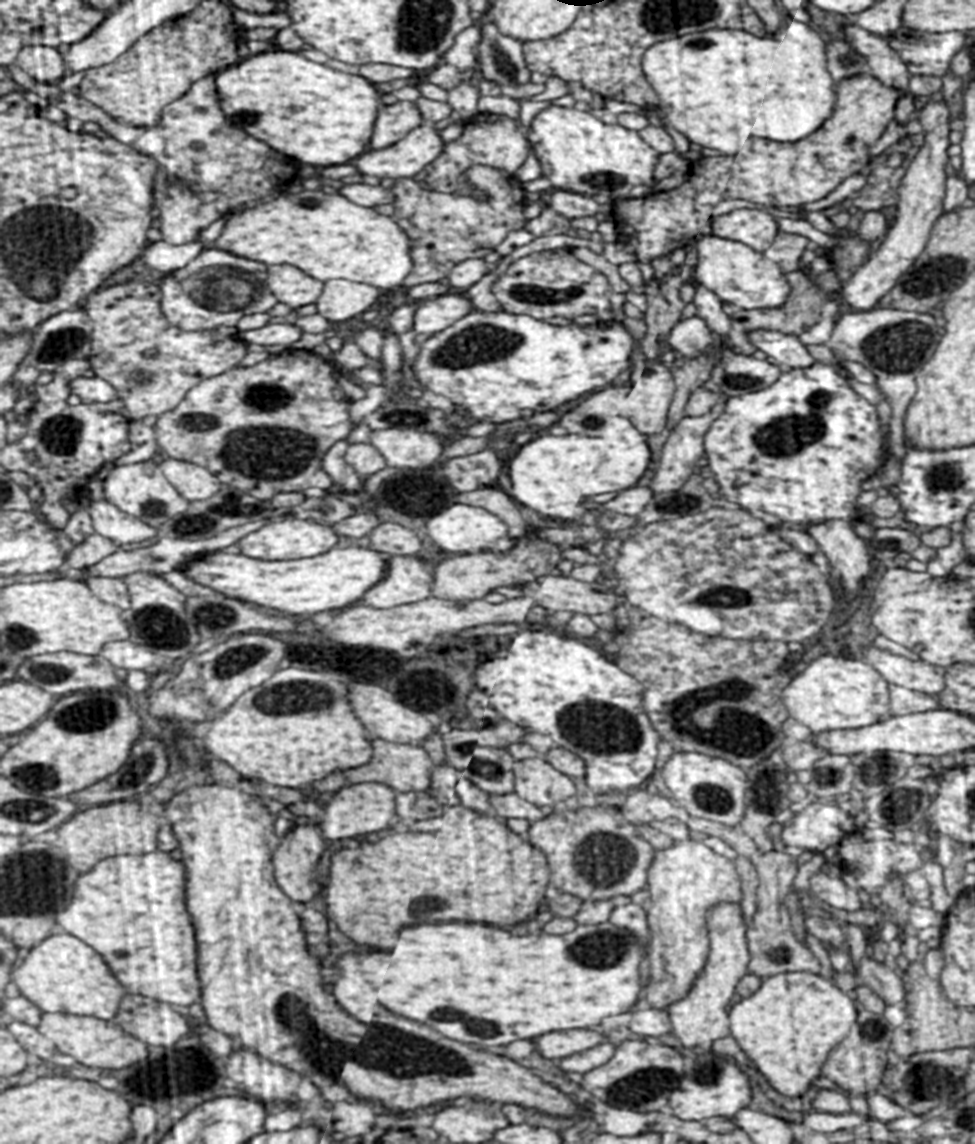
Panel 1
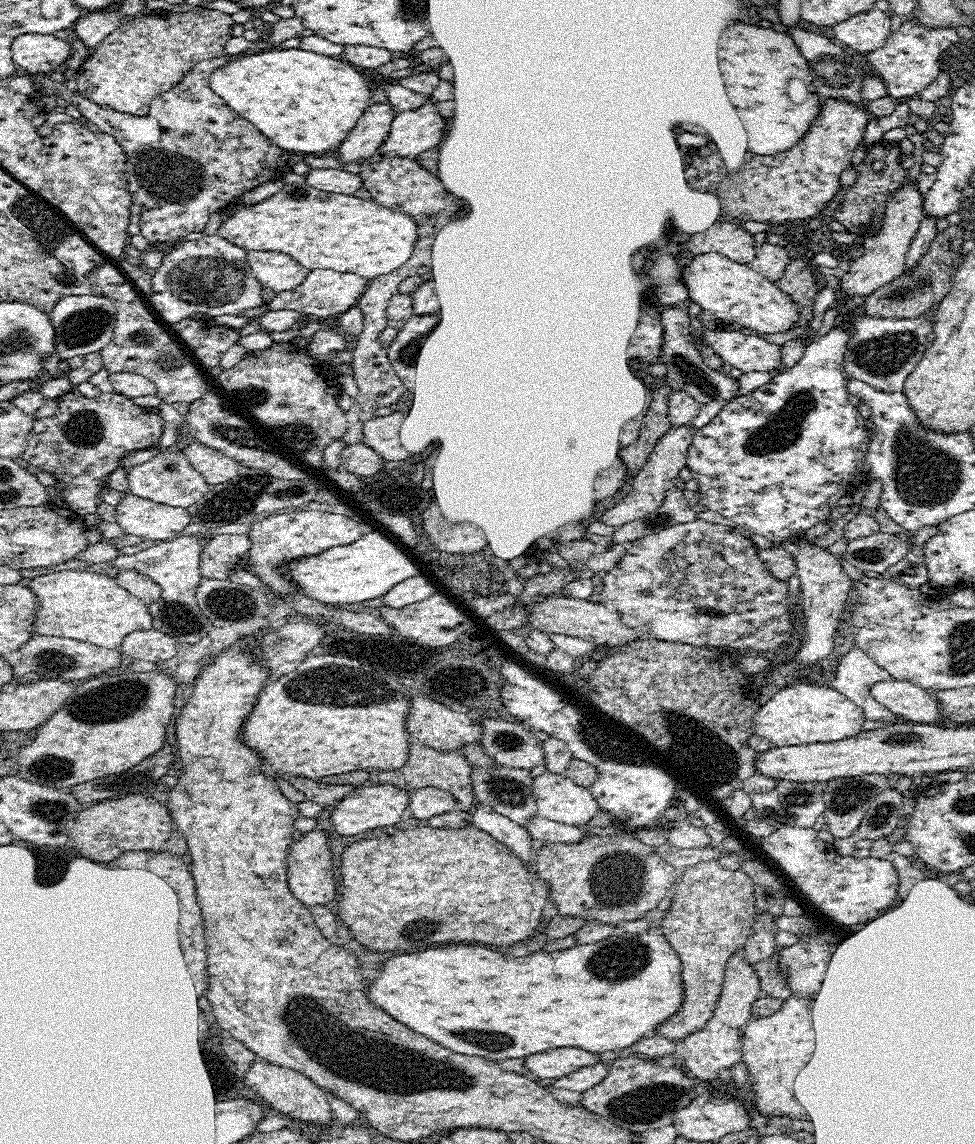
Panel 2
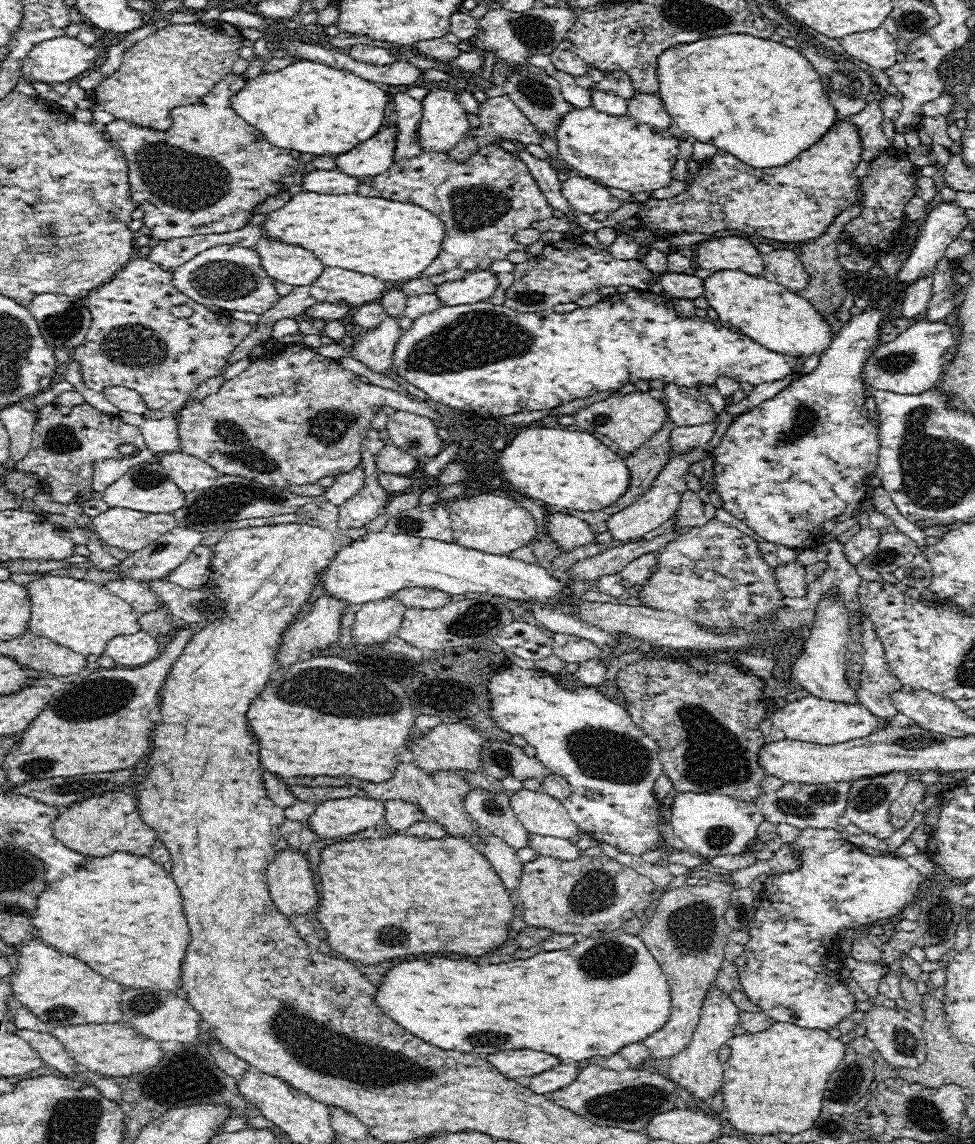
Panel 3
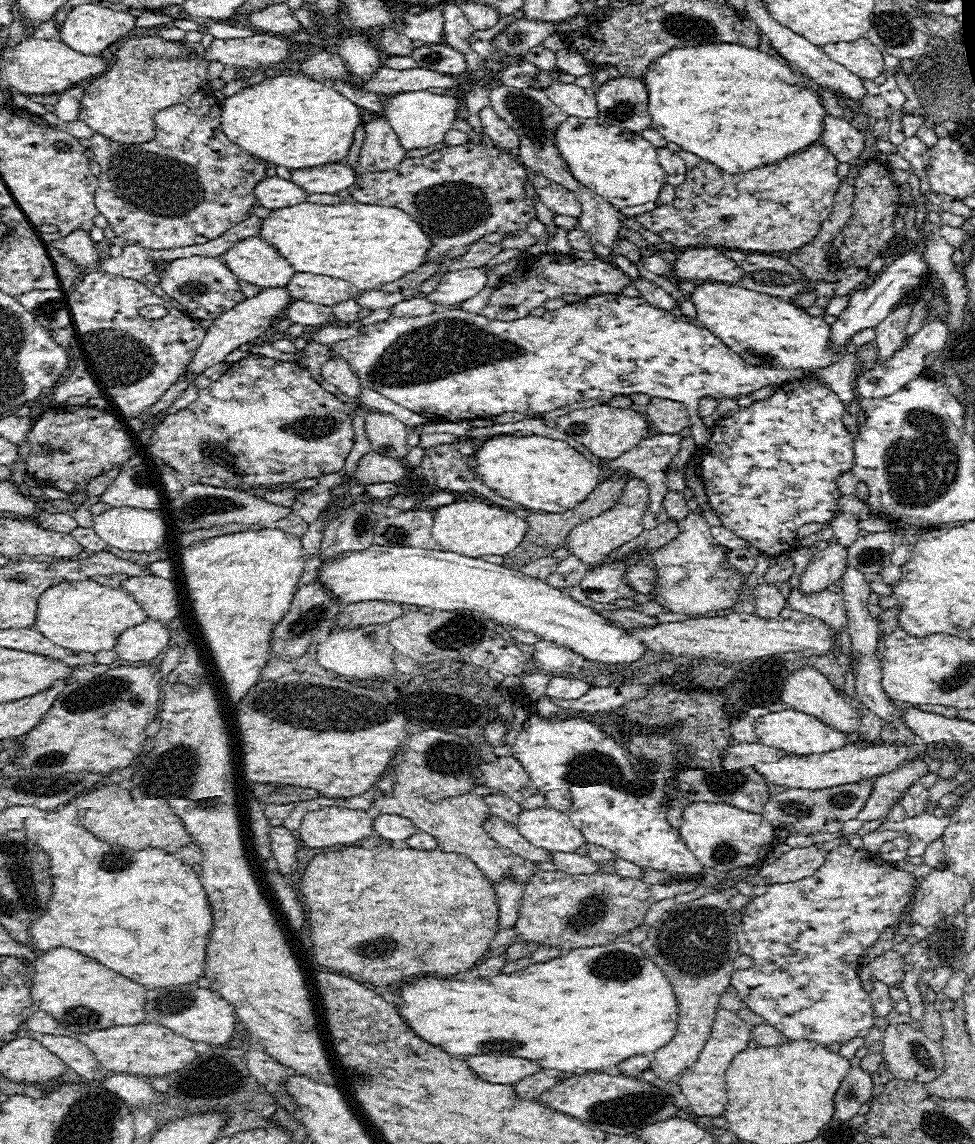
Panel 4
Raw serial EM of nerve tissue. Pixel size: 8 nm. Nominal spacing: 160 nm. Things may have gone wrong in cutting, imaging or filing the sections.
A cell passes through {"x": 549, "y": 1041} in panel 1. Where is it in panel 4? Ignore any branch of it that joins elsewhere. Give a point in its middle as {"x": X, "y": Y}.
{"x": 506, "y": 1070}

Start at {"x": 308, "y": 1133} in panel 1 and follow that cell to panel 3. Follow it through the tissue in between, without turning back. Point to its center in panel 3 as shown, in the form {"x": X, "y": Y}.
{"x": 254, "y": 1143}

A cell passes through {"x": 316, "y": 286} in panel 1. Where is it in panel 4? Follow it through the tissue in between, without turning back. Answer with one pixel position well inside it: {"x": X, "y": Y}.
{"x": 253, "y": 260}

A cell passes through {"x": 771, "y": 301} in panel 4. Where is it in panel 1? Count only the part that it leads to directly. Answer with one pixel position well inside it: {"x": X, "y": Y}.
{"x": 739, "y": 275}

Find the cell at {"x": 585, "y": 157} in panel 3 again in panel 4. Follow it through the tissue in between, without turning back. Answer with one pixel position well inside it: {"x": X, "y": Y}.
{"x": 614, "y": 162}

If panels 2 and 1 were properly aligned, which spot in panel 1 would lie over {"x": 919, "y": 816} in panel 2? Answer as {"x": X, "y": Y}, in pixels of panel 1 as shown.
{"x": 943, "y": 801}

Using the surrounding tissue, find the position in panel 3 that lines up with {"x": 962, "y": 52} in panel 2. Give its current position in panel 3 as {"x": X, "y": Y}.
{"x": 972, "y": 59}

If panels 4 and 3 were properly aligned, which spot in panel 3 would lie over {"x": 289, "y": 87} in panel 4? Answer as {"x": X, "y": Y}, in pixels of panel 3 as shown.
{"x": 317, "y": 81}

